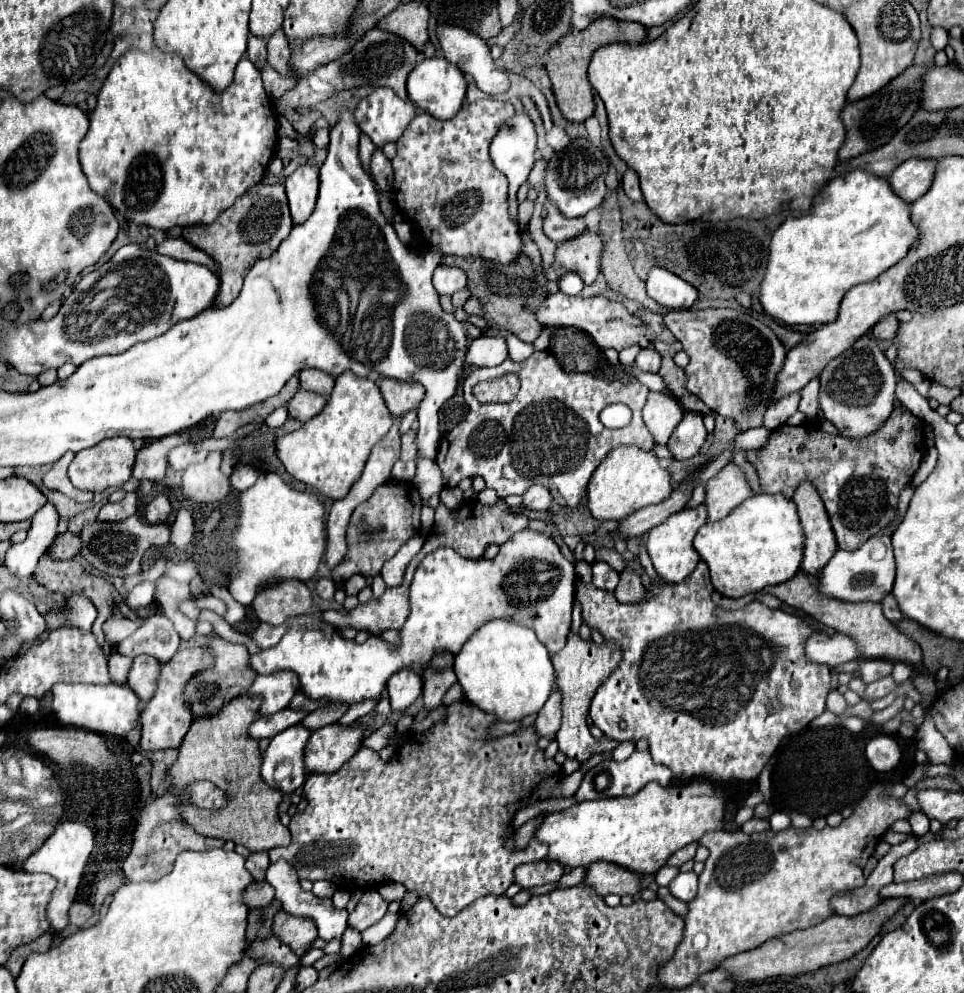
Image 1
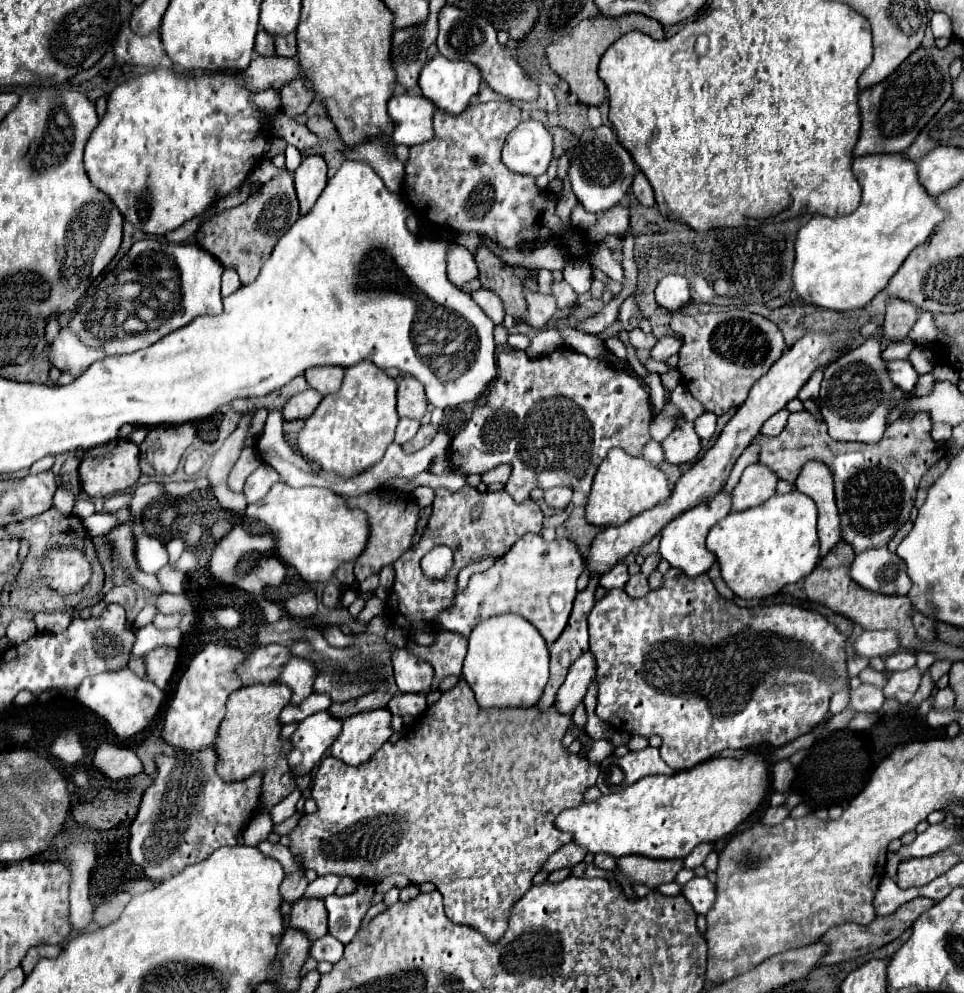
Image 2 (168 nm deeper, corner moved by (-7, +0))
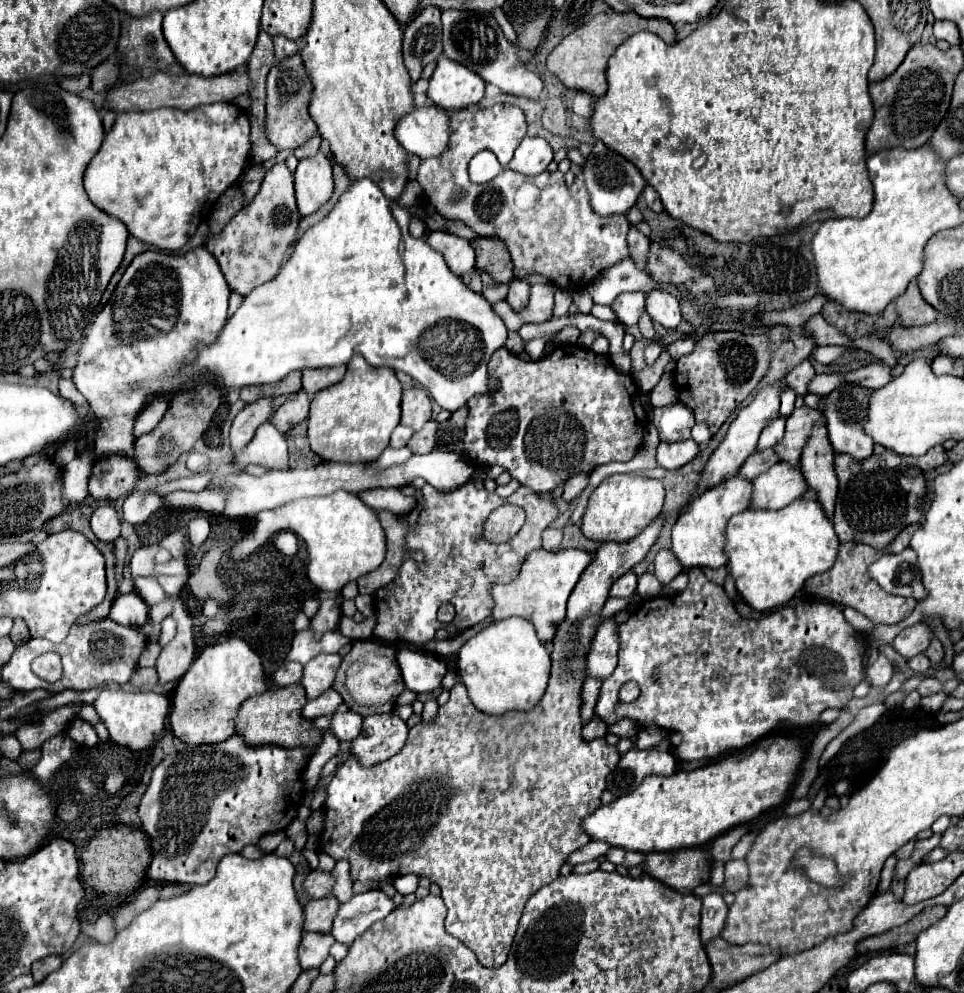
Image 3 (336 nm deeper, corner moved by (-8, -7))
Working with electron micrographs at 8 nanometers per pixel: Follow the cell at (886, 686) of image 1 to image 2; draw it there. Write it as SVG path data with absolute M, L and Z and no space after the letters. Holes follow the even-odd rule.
M916 667L890 673L890 677L884 685L884 695L888 699L892 697L892 699L898 699L900 703L908 703L920 685L920 679L922 679L922 673Z

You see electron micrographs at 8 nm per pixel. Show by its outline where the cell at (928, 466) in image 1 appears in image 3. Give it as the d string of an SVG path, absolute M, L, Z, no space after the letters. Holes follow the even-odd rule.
M905 548L901 554L881 556L875 564L871 564L869 574L885 592L913 596L915 600L923 600L927 596L917 568L917 554L911 548Z

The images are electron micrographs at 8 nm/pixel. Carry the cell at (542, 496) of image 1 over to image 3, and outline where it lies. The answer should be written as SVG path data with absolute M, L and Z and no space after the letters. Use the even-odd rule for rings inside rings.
M581 472L581 474L577 474L577 476L571 476L571 480L565 484L563 500L571 502L573 498L577 498L577 496L585 490L585 486L587 486L587 484L589 484L589 474Z

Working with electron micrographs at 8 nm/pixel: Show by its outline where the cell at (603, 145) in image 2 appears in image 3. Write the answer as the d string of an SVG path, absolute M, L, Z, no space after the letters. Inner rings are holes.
M595 142L595 148L583 166L583 174L585 174L585 184L591 196L591 206L601 216L629 212L645 188L645 180L641 172L631 162L627 162L623 156L605 148L603 142Z

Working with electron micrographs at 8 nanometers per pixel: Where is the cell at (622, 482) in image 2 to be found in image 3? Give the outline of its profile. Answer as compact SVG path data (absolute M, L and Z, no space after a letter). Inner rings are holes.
M615 474L605 478L589 496L581 532L595 542L629 542L641 534L663 510L665 488L659 480L639 474Z

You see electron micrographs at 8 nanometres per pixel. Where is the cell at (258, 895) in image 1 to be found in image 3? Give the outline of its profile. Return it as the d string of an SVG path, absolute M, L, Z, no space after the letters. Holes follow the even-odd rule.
M313 870L307 880L305 880L305 892L311 898L323 898L327 894L331 894L331 888L335 884L335 878L331 876L331 872L321 872L321 870Z

